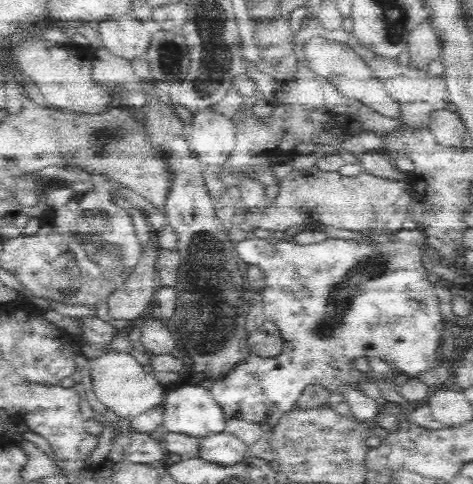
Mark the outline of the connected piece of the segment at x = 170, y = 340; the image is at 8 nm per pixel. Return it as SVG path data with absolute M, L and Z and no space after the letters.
M147 314L142 320L141 329L141 342L148 354L168 354L174 350L177 342L163 320Z

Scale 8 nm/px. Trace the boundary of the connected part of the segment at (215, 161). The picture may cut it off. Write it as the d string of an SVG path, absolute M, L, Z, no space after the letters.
M216 109L200 111L187 128L187 140L200 164L219 165L233 150L235 128L231 118Z

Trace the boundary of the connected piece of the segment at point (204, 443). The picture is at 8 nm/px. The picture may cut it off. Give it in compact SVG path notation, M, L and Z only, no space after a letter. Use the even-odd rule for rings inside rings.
M224 430L222 433L200 439L197 457L212 464L230 466L236 464L248 452L246 445Z

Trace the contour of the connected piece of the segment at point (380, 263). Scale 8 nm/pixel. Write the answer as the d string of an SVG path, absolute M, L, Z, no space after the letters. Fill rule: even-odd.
M421 226L414 230L402 228L391 234L386 242L375 244L338 238L306 245L281 239L274 245L269 240L258 238L238 242L237 251L242 262L255 264L264 271L265 288L261 292L264 316L280 330L283 349L272 358L251 355L226 380L208 384L224 415L224 424L242 419L260 427L274 427L292 412L302 390L312 384L344 396L358 421L372 421L377 413L376 402L360 389L360 384L364 382L358 380L362 378L355 367L358 358L378 358L411 377L436 366L444 319L440 314L435 279L424 268L424 254L429 244L426 244L427 237L422 230Z

